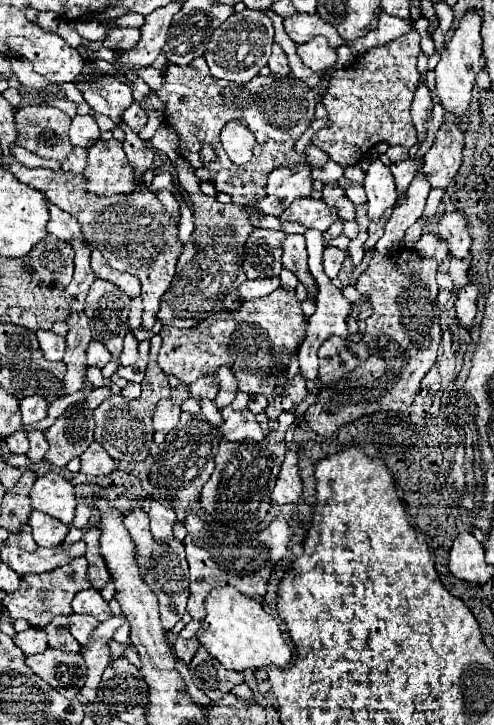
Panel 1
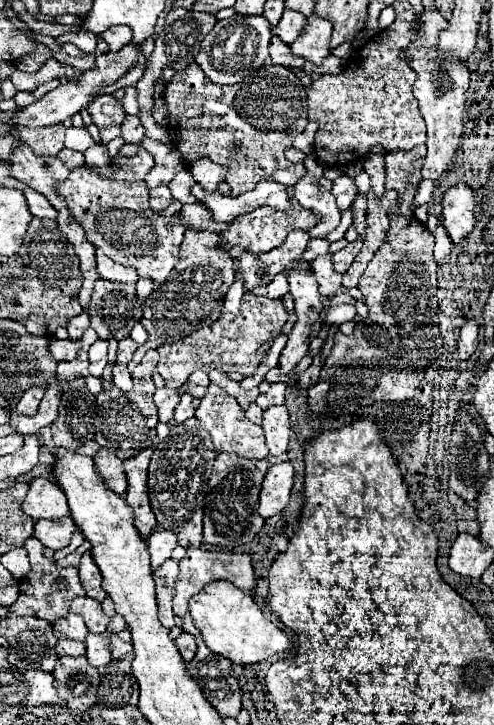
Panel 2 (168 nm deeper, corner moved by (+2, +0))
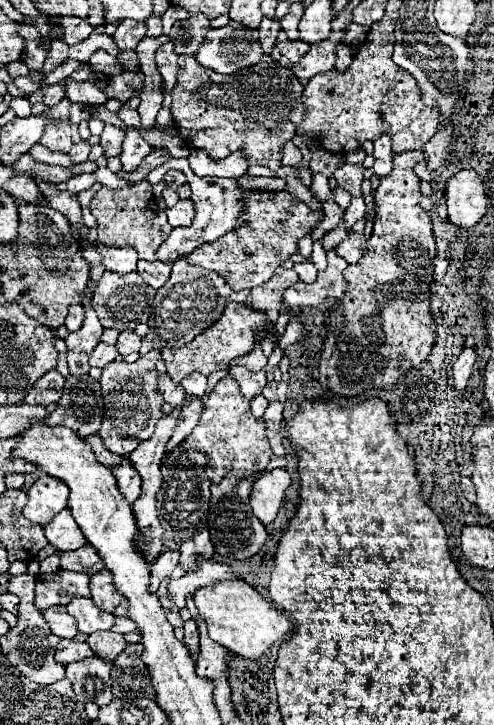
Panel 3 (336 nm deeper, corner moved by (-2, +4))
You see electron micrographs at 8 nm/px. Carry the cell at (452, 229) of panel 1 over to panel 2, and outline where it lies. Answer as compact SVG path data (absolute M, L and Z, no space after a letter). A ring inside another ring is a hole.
M466 183L446 189L442 199L442 223L454 243L460 243L474 229L474 191Z

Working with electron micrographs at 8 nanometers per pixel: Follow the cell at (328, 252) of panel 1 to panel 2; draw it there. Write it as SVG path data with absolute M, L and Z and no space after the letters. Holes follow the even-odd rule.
M358 237L354 243L348 243L342 251L334 253L334 255L332 255L332 259L334 259L334 269L338 269L338 273L346 273L346 271L350 269L350 265L354 263L354 259L356 259L358 251L362 249L362 245L364 245L364 239Z

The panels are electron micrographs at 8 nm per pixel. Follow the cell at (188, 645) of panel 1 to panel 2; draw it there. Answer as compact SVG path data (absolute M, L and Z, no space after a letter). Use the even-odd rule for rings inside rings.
M182 631L180 637L176 639L176 647L178 647L178 651L180 651L180 655L182 655L182 659L186 663L190 663L194 659L194 655L196 655L196 639L190 633Z

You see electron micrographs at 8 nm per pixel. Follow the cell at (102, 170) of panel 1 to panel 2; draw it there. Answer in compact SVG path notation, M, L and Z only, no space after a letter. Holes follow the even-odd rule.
M92 145L90 149L84 151L84 157L86 157L86 165L90 167L104 167L110 163L110 157L108 157L108 149L104 145Z

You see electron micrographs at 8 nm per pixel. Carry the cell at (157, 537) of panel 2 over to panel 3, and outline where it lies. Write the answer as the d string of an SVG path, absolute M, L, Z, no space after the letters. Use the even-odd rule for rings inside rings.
M168 549L168 551L160 553L158 561L152 563L152 567L150 567L150 591L152 593L158 591L158 585L164 577L172 575L172 569L178 565L178 559L180 559L180 553Z

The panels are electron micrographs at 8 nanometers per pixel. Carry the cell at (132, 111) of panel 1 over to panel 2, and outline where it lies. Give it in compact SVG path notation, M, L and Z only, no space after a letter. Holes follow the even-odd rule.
M126 115L122 123L122 139L126 143L140 143L144 139L144 127L136 115Z

